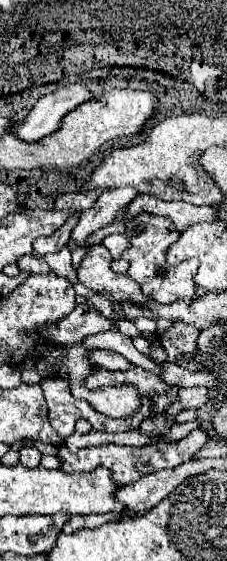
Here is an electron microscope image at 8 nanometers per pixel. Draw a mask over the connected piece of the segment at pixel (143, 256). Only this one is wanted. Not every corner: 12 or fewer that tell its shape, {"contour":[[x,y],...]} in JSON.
{"contour":[[168,216],[126,218],[128,276],[144,294],[194,300],[196,264],[170,266],[180,238]]}

